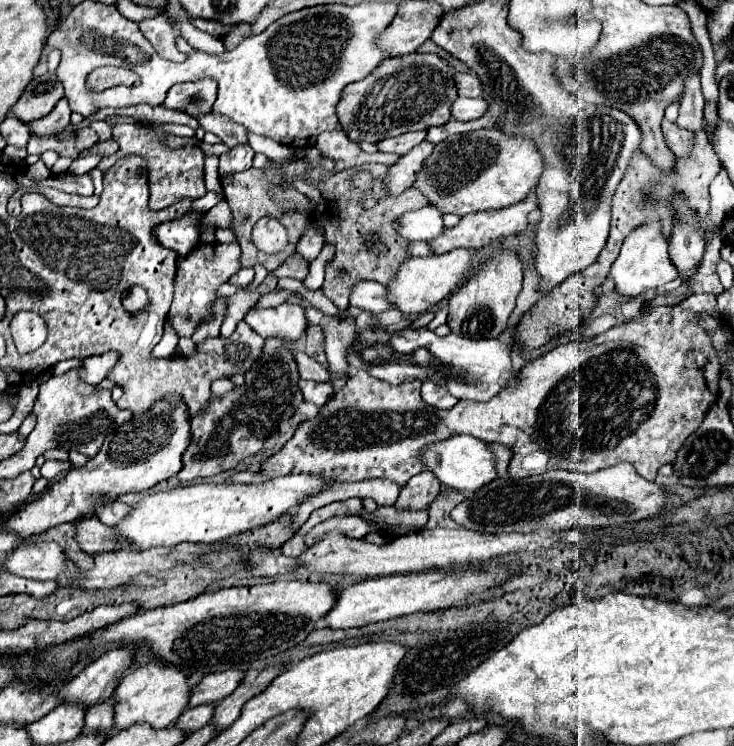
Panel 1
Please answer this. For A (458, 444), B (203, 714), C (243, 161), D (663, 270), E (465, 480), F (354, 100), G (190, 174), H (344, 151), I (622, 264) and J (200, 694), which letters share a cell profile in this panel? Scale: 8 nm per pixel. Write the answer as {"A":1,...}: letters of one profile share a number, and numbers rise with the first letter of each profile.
{"A":1,"B":2,"C":3,"D":4,"E":1,"F":5,"G":6,"H":7,"I":4,"J":8}

